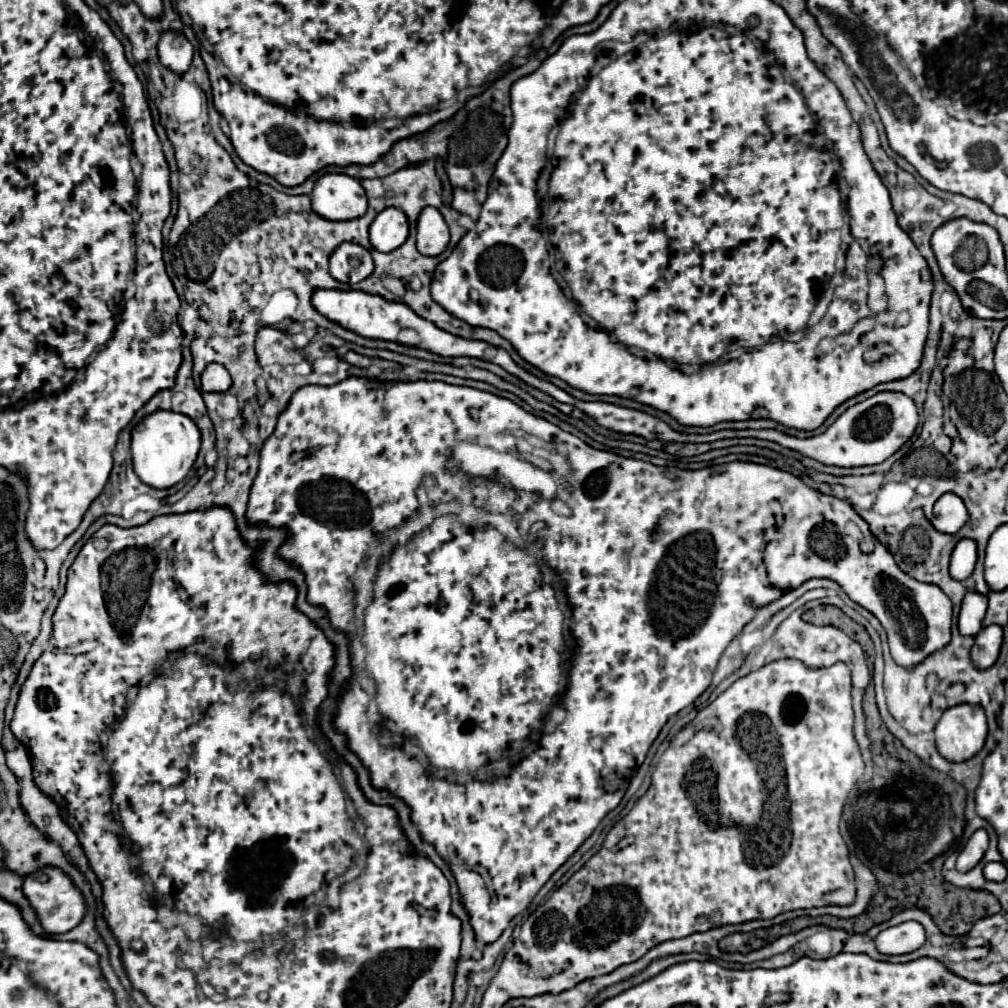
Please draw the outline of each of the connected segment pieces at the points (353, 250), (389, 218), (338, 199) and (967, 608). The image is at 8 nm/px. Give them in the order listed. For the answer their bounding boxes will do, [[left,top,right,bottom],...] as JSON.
[[330,242,374,284],[370,208,408,252],[312,174,368,220],[958,592,986,636]]

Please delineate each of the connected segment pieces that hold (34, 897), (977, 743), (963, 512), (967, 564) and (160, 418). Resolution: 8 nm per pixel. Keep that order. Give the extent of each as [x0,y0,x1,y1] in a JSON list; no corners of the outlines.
[[24,866,86,934],[934,704,988,762],[932,494,968,534],[950,538,976,580],[132,410,200,488]]

